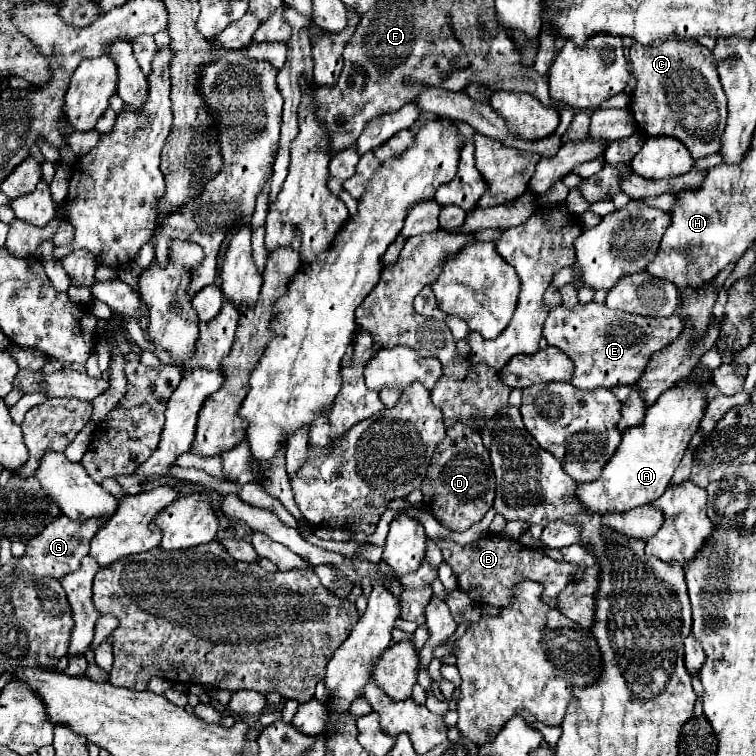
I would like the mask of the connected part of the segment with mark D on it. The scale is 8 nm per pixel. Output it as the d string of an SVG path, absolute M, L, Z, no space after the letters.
M453 425L445 429L445 439L435 447L421 491L423 503L431 507L439 523L451 531L467 531L473 523L485 517L485 513L493 507L495 477L479 431L467 429L467 425Z

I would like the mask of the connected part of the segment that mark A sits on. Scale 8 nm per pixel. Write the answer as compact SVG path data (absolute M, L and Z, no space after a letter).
M711 373L689 375L687 387L667 389L655 405L651 405L639 425L623 433L615 455L605 465L601 477L593 483L579 483L577 497L583 507L591 513L605 515L607 511L631 511L639 505L647 505L655 497L661 497L673 477L675 467L681 463L683 453L691 441L691 435L697 431L699 421L705 413L705 383L711 383Z

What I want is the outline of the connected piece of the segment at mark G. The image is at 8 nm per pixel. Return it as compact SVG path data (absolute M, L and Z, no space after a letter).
M61 515L51 525L47 525L47 529L43 529L41 535L33 537L27 543L27 553L19 559L17 569L25 569L33 577L49 575L49 577L61 579L63 575L73 573L73 571L79 569L81 559L89 553L89 543L91 543L91 537L95 537L97 529L99 529L99 523L93 521L93 519L77 523L77 521L71 521L69 517Z

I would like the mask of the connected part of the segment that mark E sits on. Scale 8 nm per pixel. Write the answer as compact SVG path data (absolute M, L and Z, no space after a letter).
M587 303L587 305L575 305L575 309L563 309L561 305L553 307L549 311L549 317L545 321L543 327L543 337L547 339L549 345L561 349L571 361L573 361L573 377L571 377L571 385L575 385L577 389L613 389L617 385L635 385L635 381L643 375L647 361L651 359L653 353L661 351L663 347L667 347L669 343L673 343L683 331L681 319L679 317L639 317L639 315L631 315L625 311L613 311L607 309L605 303Z

